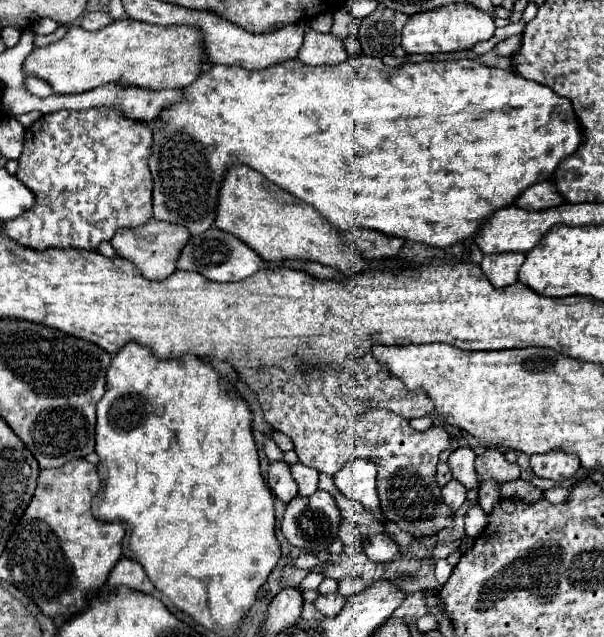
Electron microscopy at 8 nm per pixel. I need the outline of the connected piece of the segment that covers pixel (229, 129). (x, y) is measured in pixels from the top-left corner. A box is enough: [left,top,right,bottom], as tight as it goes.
[150,54,582,282]

